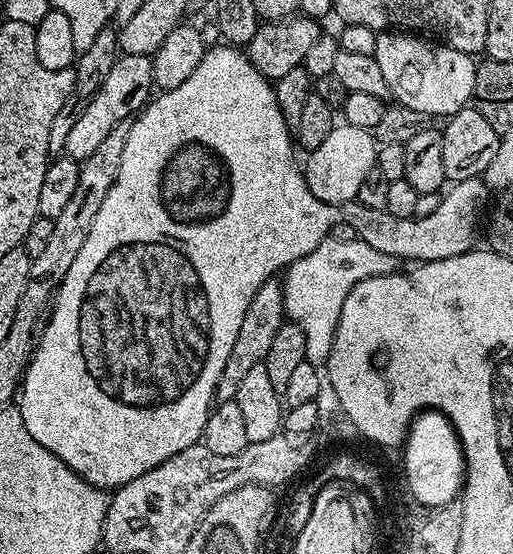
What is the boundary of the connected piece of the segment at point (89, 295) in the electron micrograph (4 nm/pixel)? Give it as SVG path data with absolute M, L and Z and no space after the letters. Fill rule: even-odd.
M222 46L207 49L197 69L193 70L181 85L172 91L156 94L147 106L134 116L129 137L125 139L125 153L121 153L121 169L117 169L117 177L105 201L101 201L97 217L93 217L93 229L89 229L89 237L85 237L81 253L77 253L69 273L65 273L63 284L54 296L49 318L39 336L39 346L35 348L35 356L27 366L27 372L23 374L17 406L29 437L33 437L33 441L61 457L82 479L89 481L94 487L114 489L125 485L133 481L133 477L149 473L163 461L169 461L169 457L181 453L181 449L189 449L202 440L205 421L215 399L215 387L221 381L221 373L225 369L225 361L229 361L229 353L233 353L233 341L237 341L237 329L241 329L241 321L245 318L245 309L249 309L249 301L253 301L253 293L257 293L257 289L261 289L265 281L276 278L301 257L313 253L313 249L321 245L325 233L330 233L333 225L340 222L340 219L353 225L356 236L365 241L365 245L373 245L373 249L380 253L389 253L396 261L415 259L414 261L419 263L432 263L438 259L464 255L476 246L475 230L478 227L480 230L481 227L479 214L483 211L483 202L487 195L489 199L489 188L482 178L451 183L449 190L443 195L441 205L437 205L433 213L413 219L393 217L393 213L383 209L369 209L357 201L344 203L340 211L338 206L327 204L315 197L307 189L306 177L301 173L300 164L295 164L297 147L292 136L288 134L285 117L281 117L272 80L266 79L238 46Z

